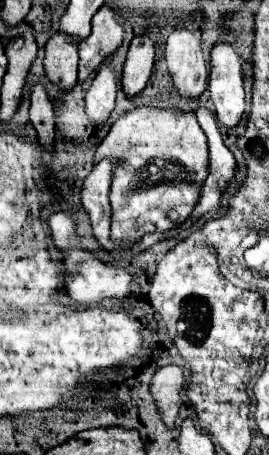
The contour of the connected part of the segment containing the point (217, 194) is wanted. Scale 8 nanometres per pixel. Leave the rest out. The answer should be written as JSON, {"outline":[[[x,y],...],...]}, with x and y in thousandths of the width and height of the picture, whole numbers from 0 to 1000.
{"outline":[[[736,240],[729,244],[736,270],[758,284],[773,301],[773,323],[781,323],[781,385],[758,402],[758,420],[743,429],[743,442],[691,495],[721,495],[758,468],[773,464],[810,464],[818,459],[818,437],[870,393],[877,380],[877,349],[855,336],[855,327],[825,314],[825,297],[803,275],[803,257],[773,240]]]}

